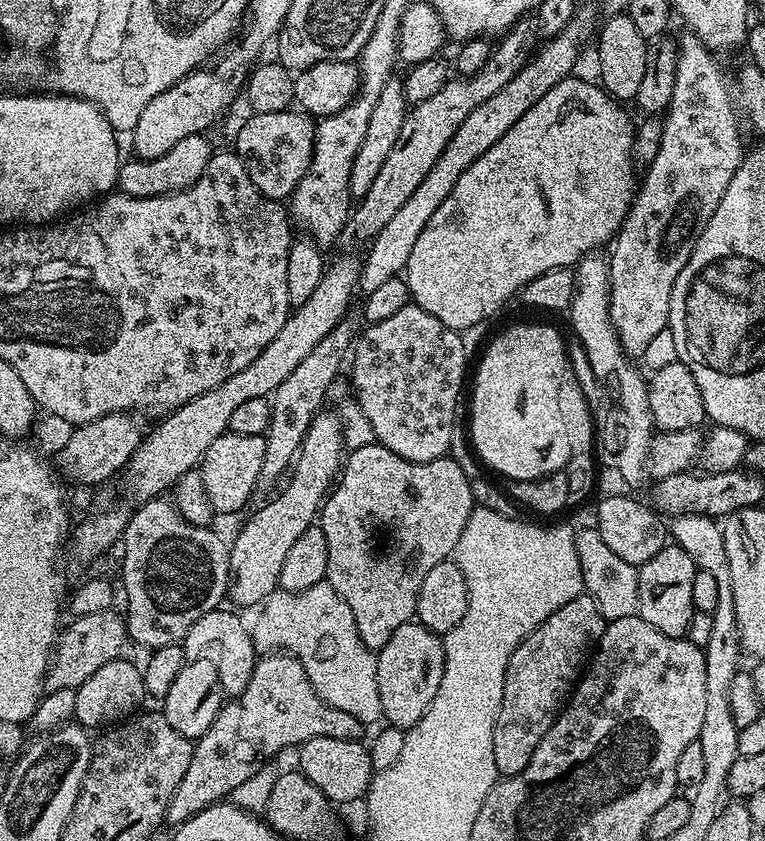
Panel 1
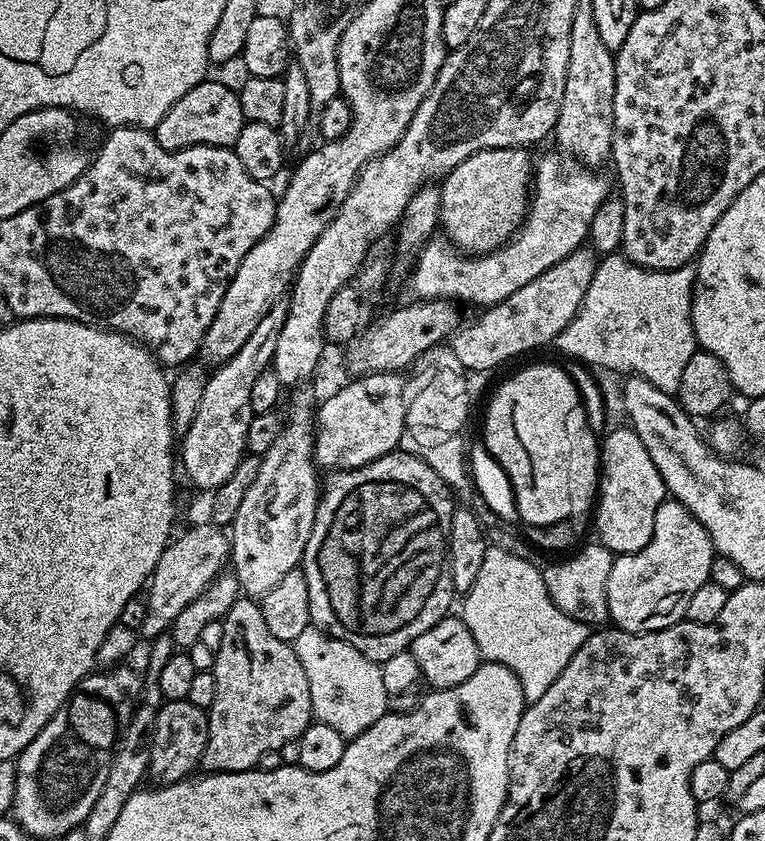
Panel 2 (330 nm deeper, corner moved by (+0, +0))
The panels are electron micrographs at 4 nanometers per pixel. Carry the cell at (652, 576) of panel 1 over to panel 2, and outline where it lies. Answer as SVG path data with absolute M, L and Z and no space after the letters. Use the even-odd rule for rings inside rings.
M666 498L654 514L654 534L637 552L617 555L606 582L608 620L623 632L653 632L679 624L690 598L710 578L712 539L686 506Z

